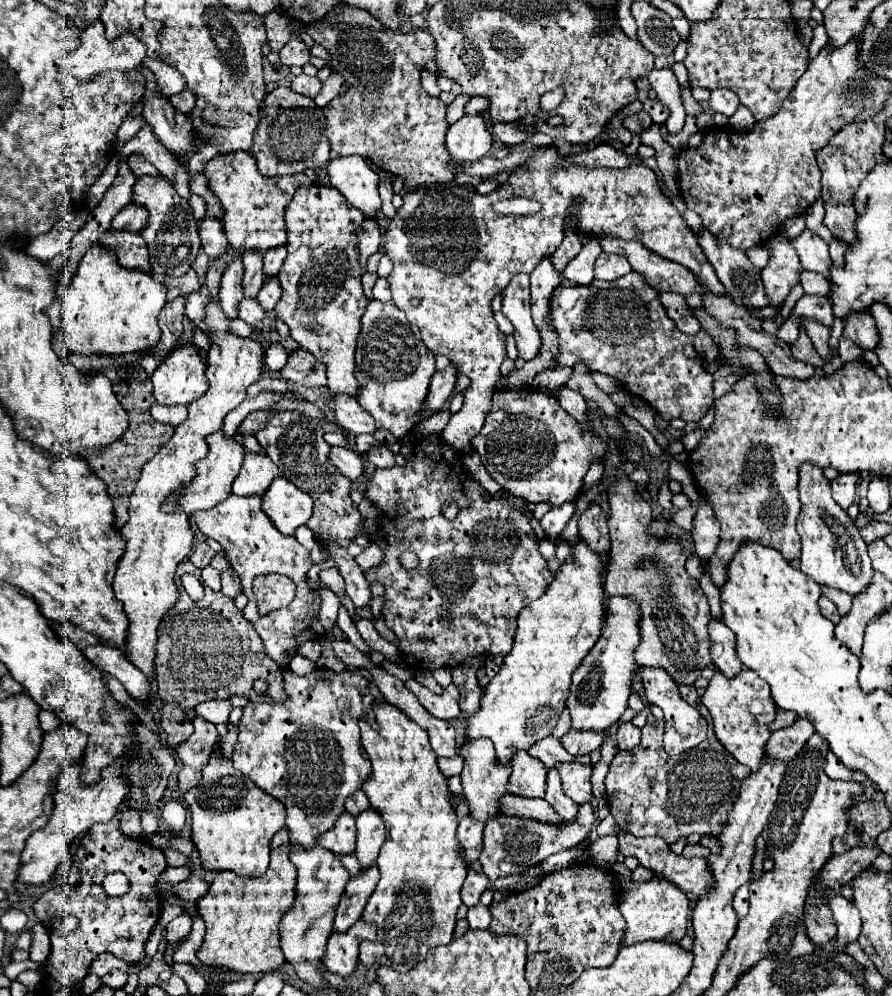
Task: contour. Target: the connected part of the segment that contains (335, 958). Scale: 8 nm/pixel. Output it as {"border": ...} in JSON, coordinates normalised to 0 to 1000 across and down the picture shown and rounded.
{"border":[[[402,922],[387,936],[373,934],[367,944],[367,956],[362,962],[364,972],[369,976],[389,982],[400,970],[405,944],[418,944],[420,940],[423,940],[423,930],[418,926],[409,926],[407,922]]]}

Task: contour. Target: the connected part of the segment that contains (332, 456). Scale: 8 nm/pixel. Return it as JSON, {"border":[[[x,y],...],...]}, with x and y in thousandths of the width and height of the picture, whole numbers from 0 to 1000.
{"border":[[[371,448],[369,454],[369,464],[391,482],[398,482],[405,474],[407,474],[407,466],[405,460],[393,452],[393,450],[385,450],[385,448]]]}

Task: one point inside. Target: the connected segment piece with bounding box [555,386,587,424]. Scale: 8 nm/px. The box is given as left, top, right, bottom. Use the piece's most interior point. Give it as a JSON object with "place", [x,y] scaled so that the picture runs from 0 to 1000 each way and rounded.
{"place":[642,404]}

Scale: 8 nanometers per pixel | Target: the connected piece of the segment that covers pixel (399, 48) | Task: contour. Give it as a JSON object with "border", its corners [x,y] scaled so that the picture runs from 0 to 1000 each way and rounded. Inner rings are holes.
{"border":[[[364,20],[344,26],[344,34],[367,48],[373,56],[373,70],[393,84],[387,94],[362,108],[367,118],[364,133],[373,155],[402,155],[423,169],[452,177],[456,191],[503,183],[508,173],[501,171],[501,163],[510,161],[499,151],[501,106],[492,98],[483,98],[470,80],[476,62],[488,58],[485,36],[475,29],[450,34],[411,26],[367,24]],[[416,120],[427,133],[416,133]]]}

